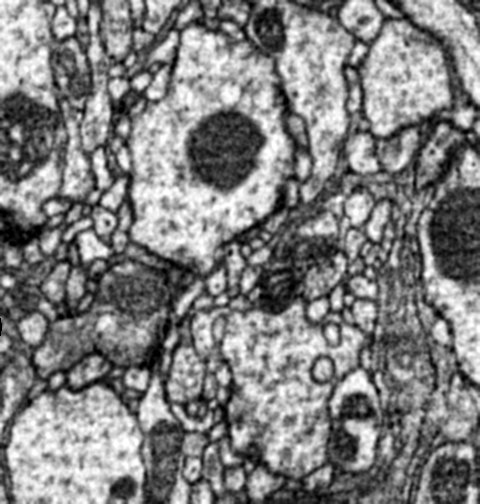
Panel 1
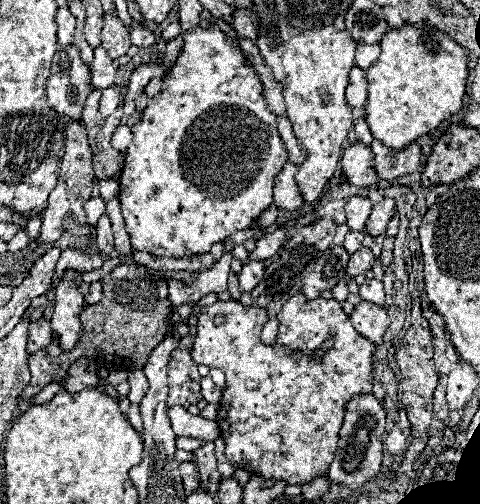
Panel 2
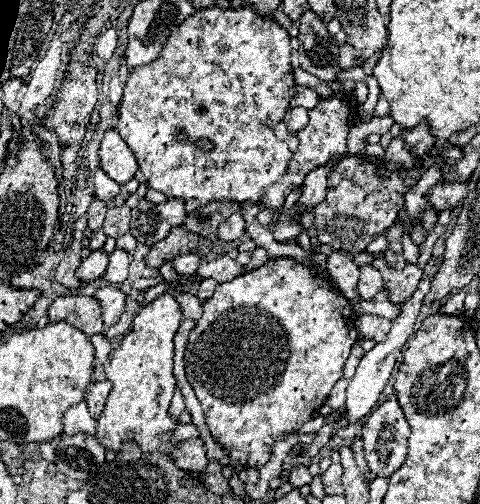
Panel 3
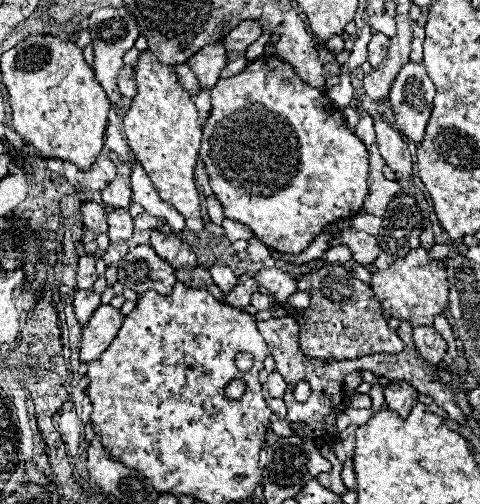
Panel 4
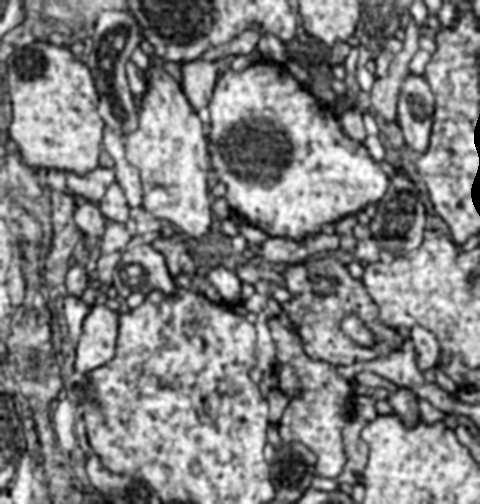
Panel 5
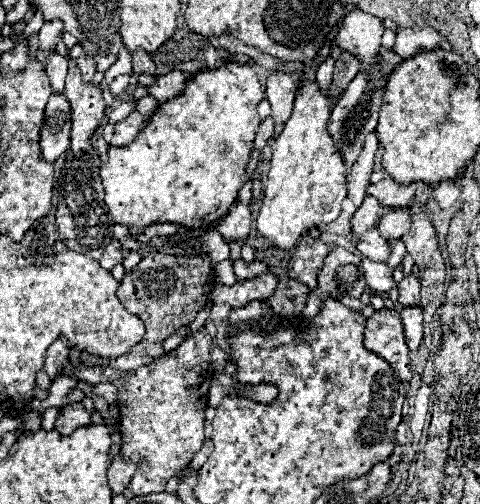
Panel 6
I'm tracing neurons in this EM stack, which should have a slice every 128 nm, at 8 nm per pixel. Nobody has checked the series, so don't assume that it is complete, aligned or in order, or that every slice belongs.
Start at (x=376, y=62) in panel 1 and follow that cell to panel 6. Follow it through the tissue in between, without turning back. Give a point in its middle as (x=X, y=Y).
(x=431, y=123)

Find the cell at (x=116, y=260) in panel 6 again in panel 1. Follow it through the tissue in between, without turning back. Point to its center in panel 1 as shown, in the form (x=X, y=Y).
(x=105, y=222)

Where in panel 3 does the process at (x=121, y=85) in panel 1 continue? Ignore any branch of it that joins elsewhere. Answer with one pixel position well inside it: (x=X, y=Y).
(x=373, y=373)

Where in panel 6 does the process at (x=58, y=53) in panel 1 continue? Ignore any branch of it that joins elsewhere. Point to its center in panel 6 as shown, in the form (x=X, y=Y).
(x=56, y=129)

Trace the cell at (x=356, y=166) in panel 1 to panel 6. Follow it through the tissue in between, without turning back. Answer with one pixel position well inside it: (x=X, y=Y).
(x=368, y=215)

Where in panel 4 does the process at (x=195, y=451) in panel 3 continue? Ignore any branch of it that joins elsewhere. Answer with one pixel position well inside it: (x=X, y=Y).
(x=206, y=62)

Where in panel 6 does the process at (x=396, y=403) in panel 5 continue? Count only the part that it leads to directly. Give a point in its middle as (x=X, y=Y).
(x=75, y=416)

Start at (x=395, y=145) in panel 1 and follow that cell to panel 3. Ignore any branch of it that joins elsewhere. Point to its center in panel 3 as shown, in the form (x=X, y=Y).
(x=84, y=312)

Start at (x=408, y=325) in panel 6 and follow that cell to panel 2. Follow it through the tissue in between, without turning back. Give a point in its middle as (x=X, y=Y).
(x=373, y=292)

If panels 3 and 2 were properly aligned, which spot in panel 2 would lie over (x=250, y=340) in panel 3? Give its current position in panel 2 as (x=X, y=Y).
(x=216, y=167)

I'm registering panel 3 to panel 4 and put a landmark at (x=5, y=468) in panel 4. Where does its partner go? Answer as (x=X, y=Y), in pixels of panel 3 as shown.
(x=43, y=2)

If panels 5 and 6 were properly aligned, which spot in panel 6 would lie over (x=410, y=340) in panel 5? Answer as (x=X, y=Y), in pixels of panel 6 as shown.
(x=69, y=340)

